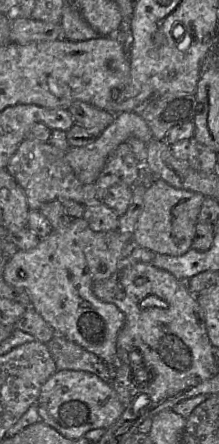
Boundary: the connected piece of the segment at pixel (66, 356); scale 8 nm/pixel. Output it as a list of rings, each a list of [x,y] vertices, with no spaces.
[[[57,335],[46,343],[57,370],[81,370],[100,376],[105,382],[112,382],[112,369],[98,356],[78,344]]]

